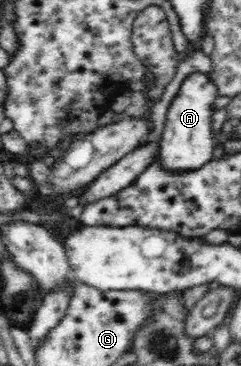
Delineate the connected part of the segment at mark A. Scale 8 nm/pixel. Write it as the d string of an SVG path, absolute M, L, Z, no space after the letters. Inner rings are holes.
M195 72L183 80L177 94L171 100L159 144L158 162L163 170L187 172L199 170L211 160L213 153L213 133L211 133L211 104L217 98L217 87L207 73Z

